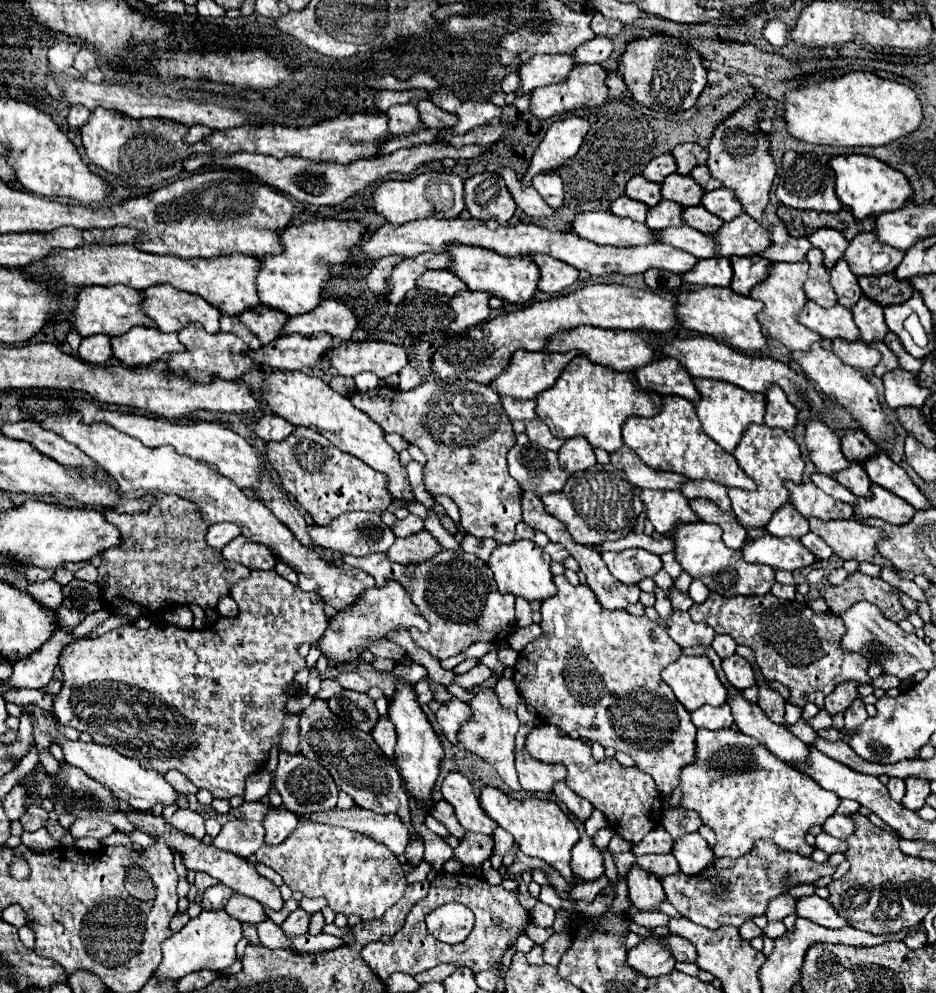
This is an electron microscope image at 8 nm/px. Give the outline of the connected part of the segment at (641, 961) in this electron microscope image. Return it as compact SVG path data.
M657 936L643 940L629 950L629 966L645 976L663 976L675 970L675 956L661 944Z

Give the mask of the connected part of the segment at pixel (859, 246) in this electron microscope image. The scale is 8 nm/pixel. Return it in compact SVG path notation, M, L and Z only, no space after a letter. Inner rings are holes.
M863 232L849 242L843 258L855 276L881 276L901 264L903 252L877 242L873 232Z

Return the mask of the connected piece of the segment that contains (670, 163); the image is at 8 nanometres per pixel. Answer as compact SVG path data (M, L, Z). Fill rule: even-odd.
M661 154L657 158L653 158L647 168L643 170L643 176L649 180L649 182L657 182L661 184L669 174L673 174L677 168L675 164L675 158L671 154Z

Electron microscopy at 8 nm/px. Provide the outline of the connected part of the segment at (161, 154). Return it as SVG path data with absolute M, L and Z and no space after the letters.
M95 108L89 120L81 126L83 148L93 164L133 182L135 186L145 186L145 188L163 186L165 182L177 178L183 172L185 158L209 152L209 146L203 142L187 146L183 142L187 132L189 126L177 124L173 120L165 120L165 118L135 120L105 108Z

